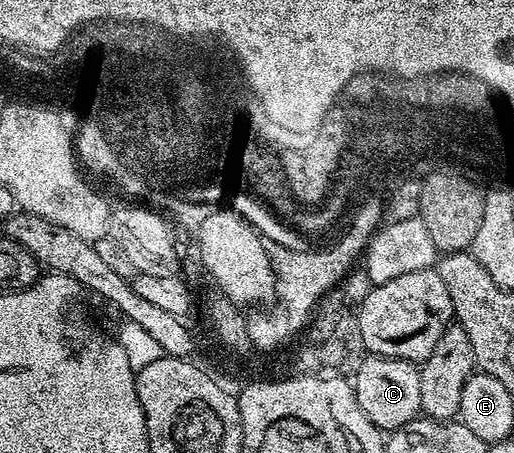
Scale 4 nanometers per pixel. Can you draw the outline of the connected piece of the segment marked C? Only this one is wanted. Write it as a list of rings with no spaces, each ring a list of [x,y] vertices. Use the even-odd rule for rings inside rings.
[[[369,354],[357,368],[351,383],[357,392],[363,414],[367,414],[367,418],[371,418],[373,425],[380,428],[382,433],[388,434],[422,415],[419,398],[420,377],[421,373],[414,361]]]

